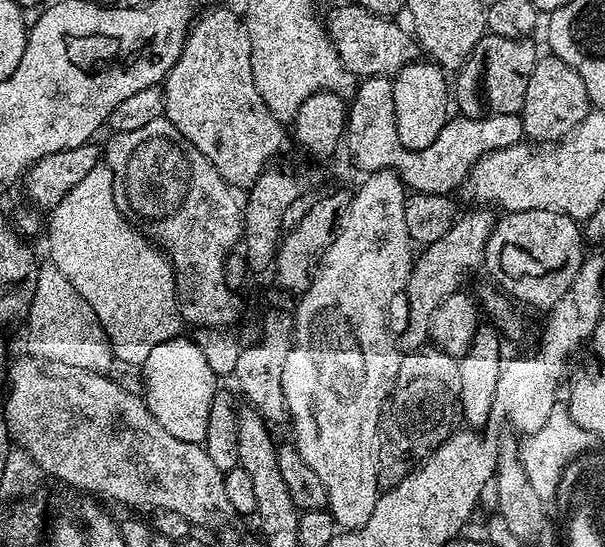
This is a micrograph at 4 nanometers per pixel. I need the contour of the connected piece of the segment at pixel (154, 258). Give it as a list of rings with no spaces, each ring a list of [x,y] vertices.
[[[100,162],[96,168],[89,170],[89,174],[85,174],[85,178],[81,178],[81,182],[77,182],[77,186],[73,186],[73,190],[69,190],[69,194],[65,194],[65,198],[61,198],[59,205],[50,209],[49,216],[51,216],[51,221],[48,224],[46,221],[45,232],[47,228],[47,244],[51,247],[50,263],[55,264],[57,270],[61,270],[61,274],[65,274],[65,278],[69,278],[69,282],[73,282],[73,290],[77,290],[77,294],[81,294],[81,298],[85,298],[85,302],[89,302],[89,306],[93,306],[93,314],[97,314],[97,322],[101,322],[101,326],[107,335],[107,341],[111,343],[112,357],[118,363],[120,360],[123,364],[142,366],[145,358],[149,358],[149,353],[156,346],[161,346],[161,342],[169,342],[180,335],[179,300],[175,296],[175,274],[171,270],[171,264],[167,257],[146,236],[142,236],[117,210],[117,206],[113,202],[111,171],[107,169],[106,163]]]

